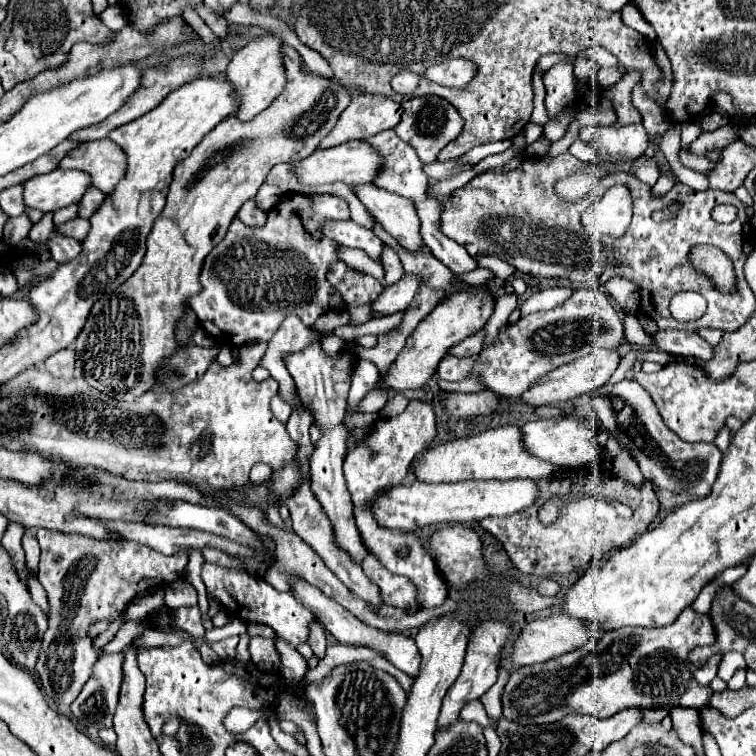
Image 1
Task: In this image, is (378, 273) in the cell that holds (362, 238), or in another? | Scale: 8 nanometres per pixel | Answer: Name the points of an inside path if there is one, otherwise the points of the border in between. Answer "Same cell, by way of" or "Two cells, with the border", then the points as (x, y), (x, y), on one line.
Two cells, with the border (341, 244), (346, 247), (362, 249), (362, 251), (366, 252), (366, 255), (368, 255), (368, 257), (372, 258), (374, 261), (381, 262)

